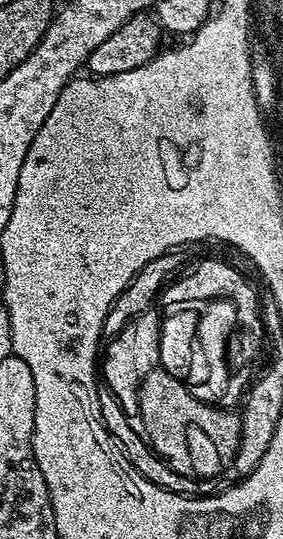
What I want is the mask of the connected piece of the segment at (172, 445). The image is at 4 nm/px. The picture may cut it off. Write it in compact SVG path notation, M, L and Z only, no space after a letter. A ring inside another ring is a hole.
M153 368L147 373L146 385L142 391L142 409L144 409L144 419L146 427L150 433L150 440L147 444L157 455L165 459L177 474L183 477L193 477L205 479L218 474L224 467L231 466L233 458L240 448L241 423L243 418L239 412L226 411L224 407L218 405L206 405L200 400L190 395L190 391L178 379L175 379L169 372L162 375L162 369Z

